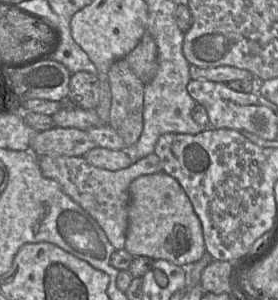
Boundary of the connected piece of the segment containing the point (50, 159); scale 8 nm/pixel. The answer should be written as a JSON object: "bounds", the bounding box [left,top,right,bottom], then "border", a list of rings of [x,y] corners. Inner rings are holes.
{"bounds":[37,152,163,250],"border":[[[155,152],[133,162],[127,168],[116,171],[92,166],[82,156],[43,155],[37,160],[42,175],[57,182],[66,195],[95,219],[116,250],[124,249],[125,245],[131,182],[141,175],[163,171],[162,163]]]}

